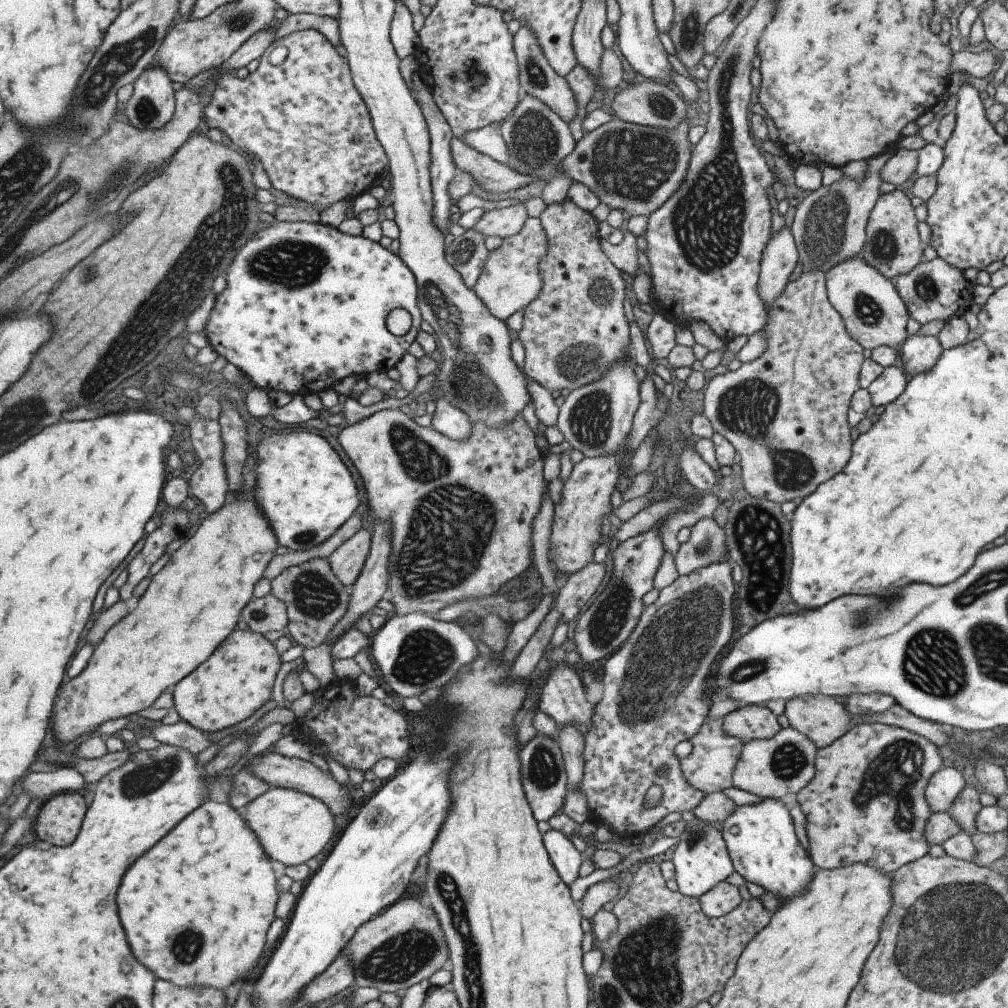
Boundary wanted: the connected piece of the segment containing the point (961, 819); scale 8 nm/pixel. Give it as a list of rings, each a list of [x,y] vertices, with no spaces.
[[[967,783],[964,789],[957,795],[953,804],[946,810],[949,816],[969,836],[977,833],[976,816],[982,807],[979,805],[978,794],[973,788],[974,783]]]

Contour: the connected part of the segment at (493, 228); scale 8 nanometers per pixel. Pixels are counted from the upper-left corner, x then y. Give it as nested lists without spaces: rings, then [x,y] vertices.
[[[521,205],[491,209],[479,218],[473,229],[484,237],[499,236],[503,240],[518,233],[527,217],[525,207]]]

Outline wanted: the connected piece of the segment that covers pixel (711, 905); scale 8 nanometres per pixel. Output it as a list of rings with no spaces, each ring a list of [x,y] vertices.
[[[726,881],[714,884],[697,899],[703,914],[709,918],[717,918],[727,914],[730,910],[737,908],[737,905],[742,901],[737,887]]]

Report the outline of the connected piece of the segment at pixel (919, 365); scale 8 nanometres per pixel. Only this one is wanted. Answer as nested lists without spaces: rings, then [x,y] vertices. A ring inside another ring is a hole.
[[[912,334],[902,342],[898,352],[898,365],[908,378],[929,372],[941,354],[936,337]]]

